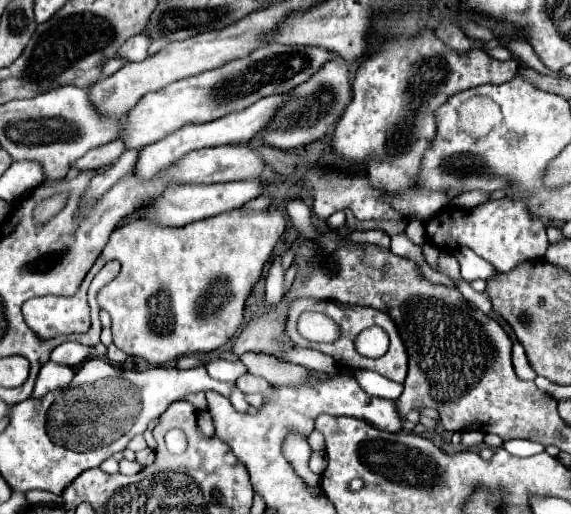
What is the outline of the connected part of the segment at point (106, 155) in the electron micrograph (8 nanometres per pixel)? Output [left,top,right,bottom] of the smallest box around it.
[74,139,126,171]

